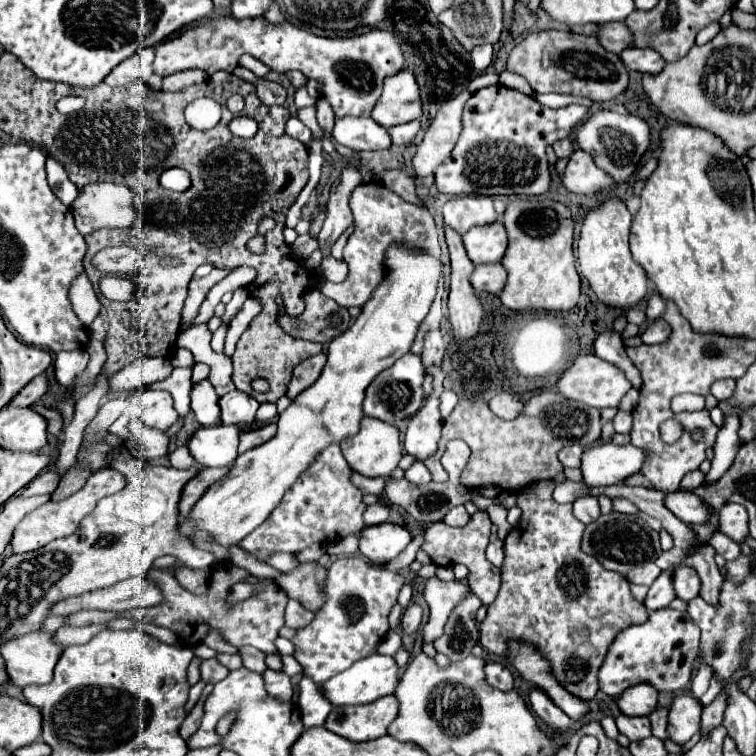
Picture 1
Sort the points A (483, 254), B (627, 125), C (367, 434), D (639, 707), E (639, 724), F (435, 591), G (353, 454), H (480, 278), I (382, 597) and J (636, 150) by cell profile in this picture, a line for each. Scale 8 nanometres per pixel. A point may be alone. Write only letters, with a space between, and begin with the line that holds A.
A
B J
C G
D
E
F
H
I

